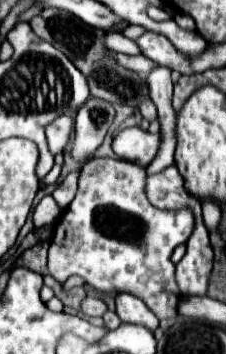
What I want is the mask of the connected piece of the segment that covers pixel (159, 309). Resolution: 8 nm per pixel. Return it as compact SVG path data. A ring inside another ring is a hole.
M103 157L103 159L89 159L83 167L81 167L81 175L79 175L79 191L75 195L75 199L71 201L71 205L65 209L63 217L57 221L57 227L55 227L55 233L53 233L53 239L49 243L49 263L47 263L47 269L49 269L49 275L59 283L63 285L71 275L79 275L87 281L87 285L91 285L93 289L97 291L105 291L105 293L131 293L139 299L145 301L145 305L159 317L159 319L165 319L165 317L175 317L177 313L177 303L181 299L181 293L177 291L177 283L175 283L175 265L171 263L171 253L177 245L185 243L193 231L193 215L191 211L187 209L179 209L179 211L163 211L163 209L157 209L149 203L147 195L145 195L145 169L133 165L133 163L127 163L123 159L109 159L109 157Z

